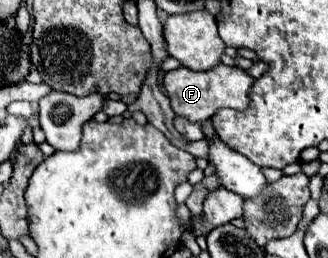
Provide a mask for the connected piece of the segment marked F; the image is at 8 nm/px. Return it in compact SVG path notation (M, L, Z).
M217 64L215 68L211 68L211 72L195 72L195 70L187 70L185 66L165 72L163 78L163 86L169 94L171 100L171 108L175 110L177 116L185 116L191 122L205 122L209 118L213 118L213 114L221 108L231 108L231 110L247 110L249 106L249 90L255 84L255 78L249 76L245 70L237 68L237 66L225 66L225 64Z

